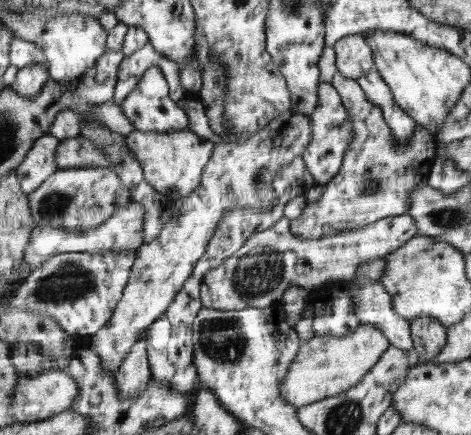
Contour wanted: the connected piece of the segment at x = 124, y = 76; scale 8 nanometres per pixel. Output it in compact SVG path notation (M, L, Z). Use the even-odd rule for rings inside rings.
M147 42L140 50L125 56L117 72L117 81L112 101L118 105L137 88L142 77L150 68L158 67L169 83L169 97L176 102L182 99L185 89L181 85L180 66L173 59L166 58L152 43Z

